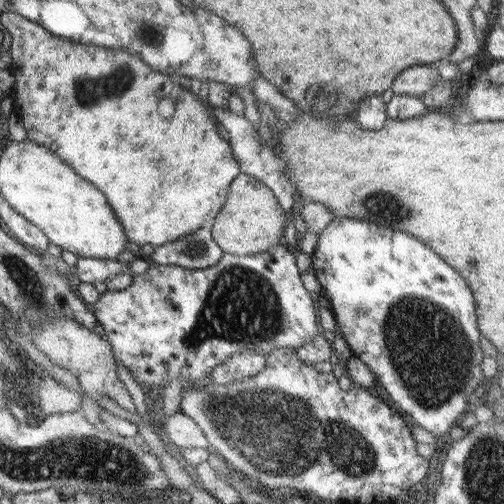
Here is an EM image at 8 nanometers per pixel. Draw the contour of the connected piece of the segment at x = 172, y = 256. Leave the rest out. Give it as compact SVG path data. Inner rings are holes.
M200 228L180 240L154 247L150 261L162 266L181 266L190 270L202 270L214 266L225 253L216 244L211 229Z

